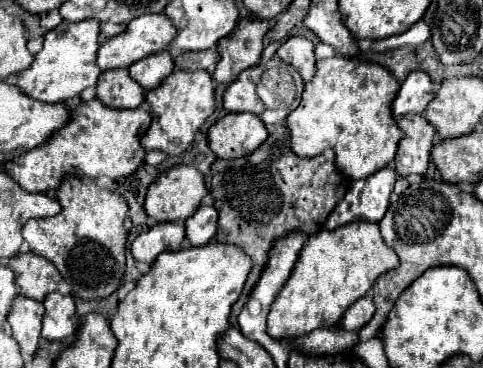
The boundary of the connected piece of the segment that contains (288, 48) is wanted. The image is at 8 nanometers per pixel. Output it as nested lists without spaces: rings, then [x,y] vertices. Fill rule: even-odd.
[[[290,36],[286,42],[280,44],[276,52],[286,64],[292,64],[304,82],[310,82],[316,72],[316,58],[314,58],[314,44],[302,36]]]

